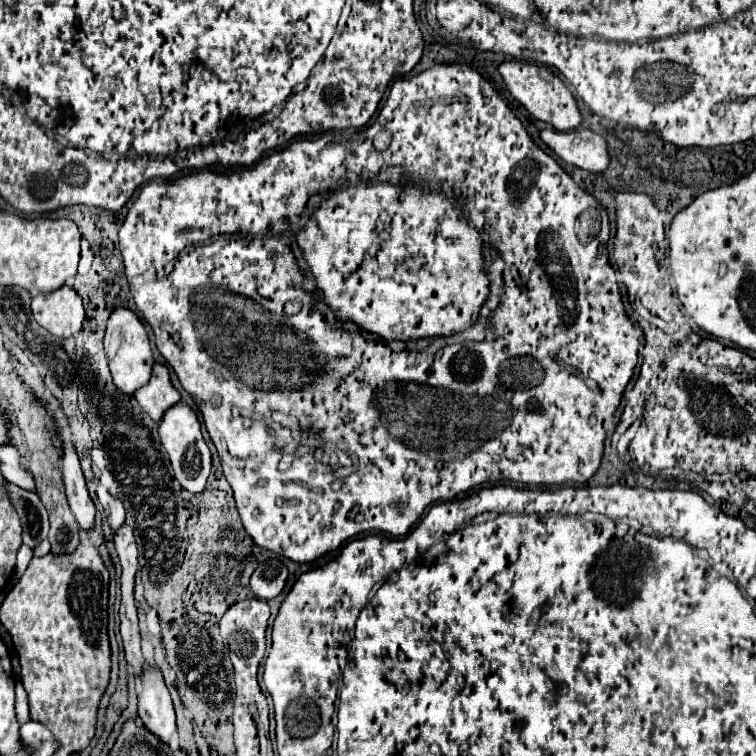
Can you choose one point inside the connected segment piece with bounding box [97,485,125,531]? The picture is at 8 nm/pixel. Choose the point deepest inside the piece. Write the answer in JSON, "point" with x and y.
{"point":[115,513]}

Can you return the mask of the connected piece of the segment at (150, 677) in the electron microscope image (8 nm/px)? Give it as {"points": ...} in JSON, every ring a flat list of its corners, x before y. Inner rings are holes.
{"points":[[145,669,139,685,139,719,151,735,155,735,161,743,171,743,177,727,175,727,175,711,171,695,163,683,159,669]]}

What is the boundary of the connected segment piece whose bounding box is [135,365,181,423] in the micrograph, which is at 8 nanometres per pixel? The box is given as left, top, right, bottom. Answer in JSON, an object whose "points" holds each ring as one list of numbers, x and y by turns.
{"points":[[155,365,149,383,135,393,135,399,137,399,137,403,143,407,143,411,145,411,155,423,159,423,159,421,163,419,165,411,167,411,169,407,173,407,175,403,181,401,181,395,179,395,179,391,171,385,167,367,165,367,165,365]]}

